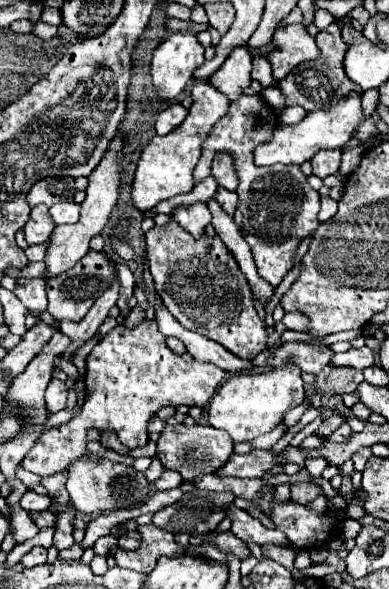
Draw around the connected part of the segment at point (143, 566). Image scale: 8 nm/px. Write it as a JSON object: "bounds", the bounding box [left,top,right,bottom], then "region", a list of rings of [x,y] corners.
{"bounds":[116,525,184,573],"region":[[[142,525],[138,527],[138,531],[142,533],[142,543],[136,551],[116,551],[116,563],[118,567],[126,567],[126,569],[134,569],[140,573],[150,573],[156,565],[156,559],[160,555],[180,555],[184,553],[184,549],[174,541],[174,535],[170,535],[168,531],[160,531],[158,527],[150,525]]]}

